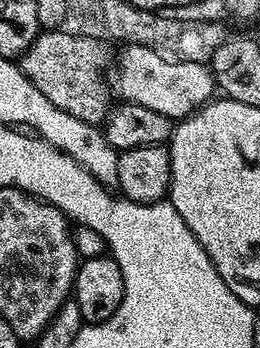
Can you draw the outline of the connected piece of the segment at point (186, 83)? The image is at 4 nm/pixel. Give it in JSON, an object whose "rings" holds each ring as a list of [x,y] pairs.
{"rings":[[[130,43],[121,52],[121,61],[117,64],[117,84],[115,80],[115,92],[121,95],[120,99],[126,104],[138,104],[147,106],[147,110],[155,110],[159,114],[168,116],[176,122],[196,111],[202,104],[214,99],[215,81],[212,71],[205,64],[196,64],[186,60],[174,60],[162,53],[144,48],[135,43]]]}

